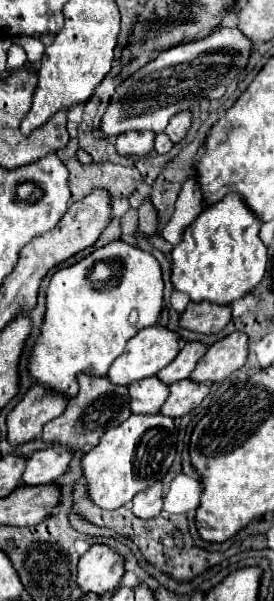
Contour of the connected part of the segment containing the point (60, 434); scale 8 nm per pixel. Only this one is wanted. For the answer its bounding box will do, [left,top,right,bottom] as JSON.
[40,373,130,451]

